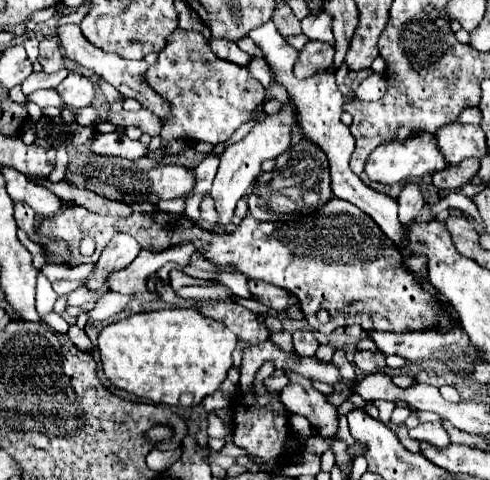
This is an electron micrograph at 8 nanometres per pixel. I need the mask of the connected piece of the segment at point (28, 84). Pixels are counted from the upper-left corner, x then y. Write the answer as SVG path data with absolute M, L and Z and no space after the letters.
M63 68L55 74L47 74L47 72L33 72L31 76L27 76L23 80L23 94L29 96L31 92L39 90L39 88L57 88L61 84L61 80L67 76L69 72Z

